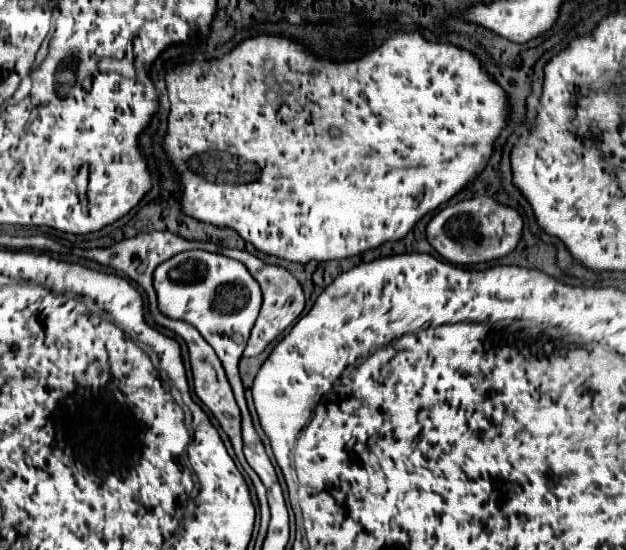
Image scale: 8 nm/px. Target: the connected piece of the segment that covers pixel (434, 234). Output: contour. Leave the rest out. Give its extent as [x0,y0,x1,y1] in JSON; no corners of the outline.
[427,197,523,265]

